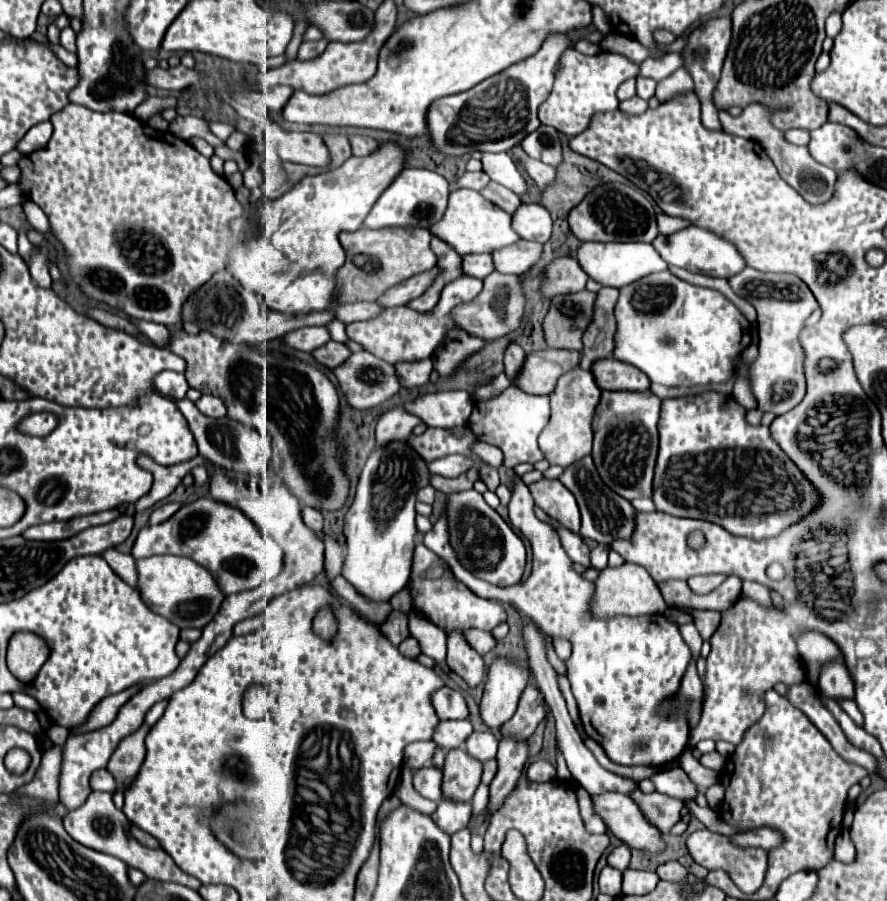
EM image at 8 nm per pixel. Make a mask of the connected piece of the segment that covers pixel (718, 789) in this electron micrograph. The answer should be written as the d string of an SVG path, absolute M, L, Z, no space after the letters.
M713 784L713 786L705 792L705 796L707 796L707 800L709 800L709 806L711 806L711 808L717 808L719 802L723 800L723 786L721 786L721 784Z

